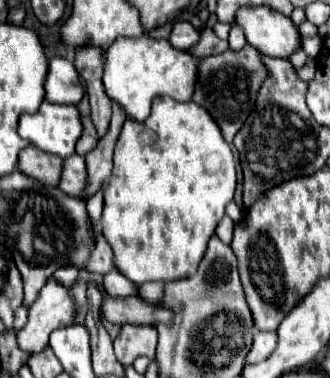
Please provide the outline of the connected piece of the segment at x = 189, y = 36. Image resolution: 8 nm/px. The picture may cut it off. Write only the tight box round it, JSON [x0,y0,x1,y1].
[170,21,200,51]

